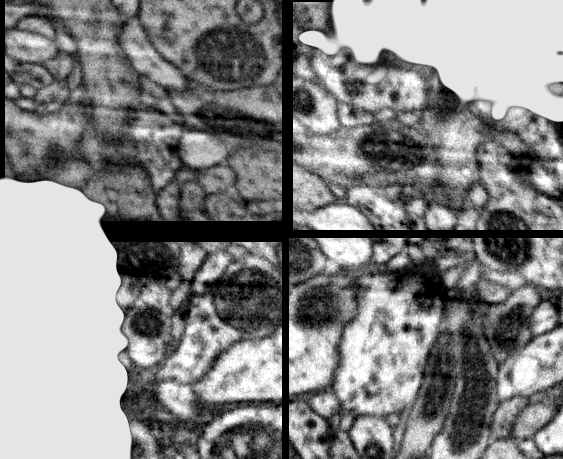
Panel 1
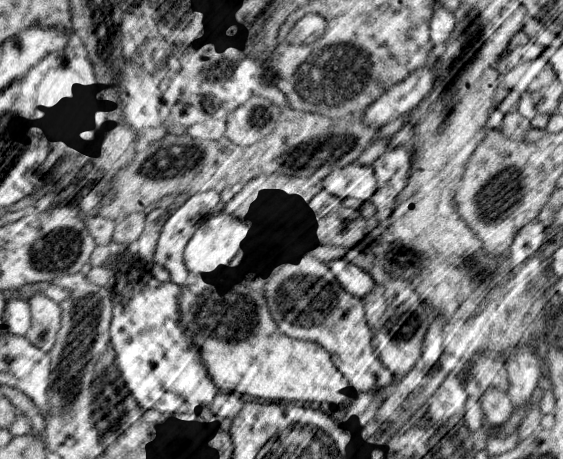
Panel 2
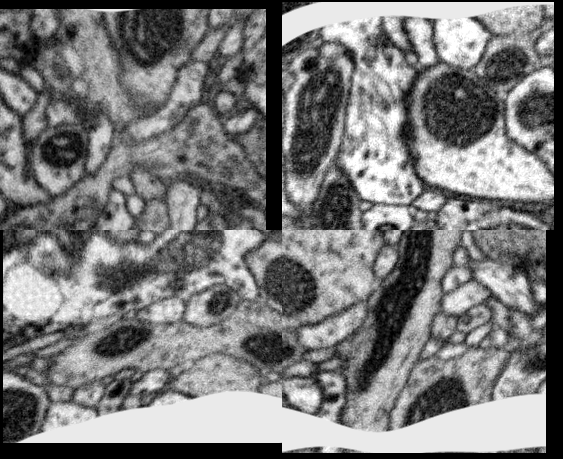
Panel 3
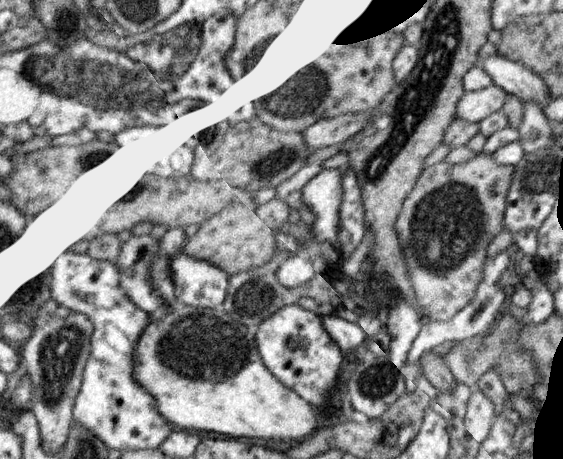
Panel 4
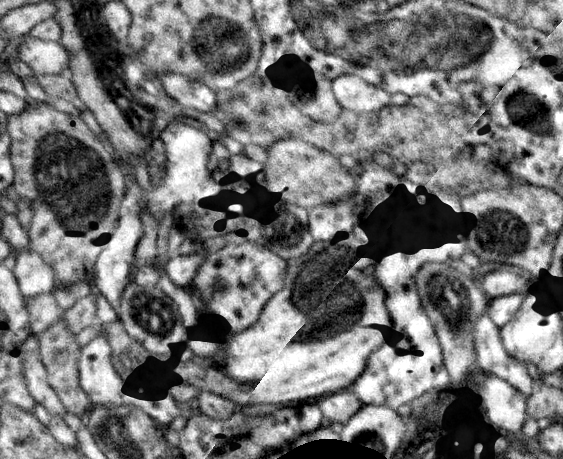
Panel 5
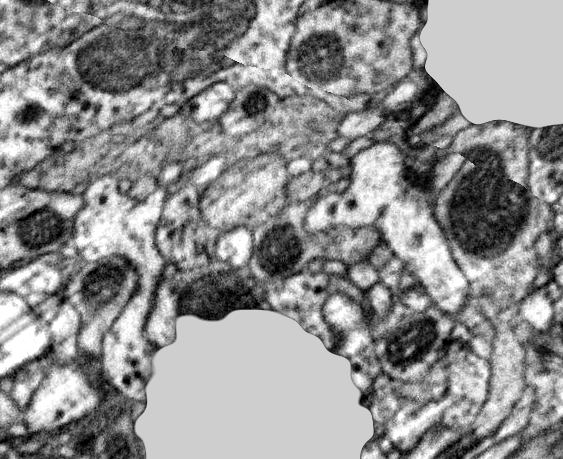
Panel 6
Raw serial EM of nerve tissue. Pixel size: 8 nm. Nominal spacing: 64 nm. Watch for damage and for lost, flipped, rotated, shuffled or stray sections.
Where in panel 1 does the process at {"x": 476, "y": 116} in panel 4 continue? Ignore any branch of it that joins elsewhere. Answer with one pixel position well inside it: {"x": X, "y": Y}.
{"x": 25, "y": 48}

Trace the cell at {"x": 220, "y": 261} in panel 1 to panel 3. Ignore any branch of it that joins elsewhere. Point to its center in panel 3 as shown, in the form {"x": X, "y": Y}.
{"x": 21, "y": 97}

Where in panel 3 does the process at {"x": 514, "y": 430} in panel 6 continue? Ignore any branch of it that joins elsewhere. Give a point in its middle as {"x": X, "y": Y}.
{"x": 182, "y": 200}

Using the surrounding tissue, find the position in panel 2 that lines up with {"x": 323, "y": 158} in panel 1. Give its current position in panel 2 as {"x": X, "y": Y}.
{"x": 245, "y": 167}

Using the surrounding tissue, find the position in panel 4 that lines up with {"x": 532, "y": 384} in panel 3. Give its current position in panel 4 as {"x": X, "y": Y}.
{"x": 546, "y": 199}

